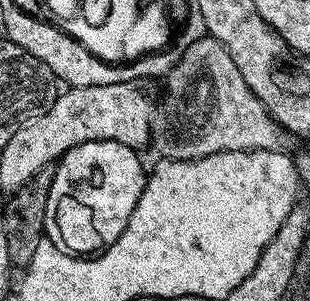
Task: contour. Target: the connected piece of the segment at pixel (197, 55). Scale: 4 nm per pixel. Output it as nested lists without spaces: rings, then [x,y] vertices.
[[[206,36],[191,44],[164,82],[165,103],[151,134],[152,145],[157,145],[162,159],[186,162],[219,152],[284,151],[291,141],[290,135],[267,112],[259,96],[247,88],[247,80],[243,80],[239,68],[235,68],[231,52],[227,52],[219,40]]]

